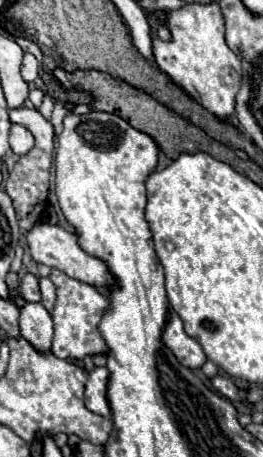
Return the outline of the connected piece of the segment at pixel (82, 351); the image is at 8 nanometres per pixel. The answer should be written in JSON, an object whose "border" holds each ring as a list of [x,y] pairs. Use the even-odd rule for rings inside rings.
{"border":[[[52,270],[48,276],[56,286],[56,304],[52,310],[54,320],[54,340],[52,340],[52,354],[62,360],[84,360],[86,356],[94,354],[108,354],[108,346],[98,332],[98,324],[104,316],[104,312],[110,310],[110,302],[104,294],[100,294],[94,286],[78,282],[64,272]]]}

